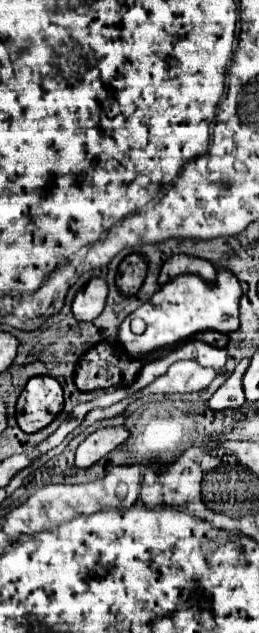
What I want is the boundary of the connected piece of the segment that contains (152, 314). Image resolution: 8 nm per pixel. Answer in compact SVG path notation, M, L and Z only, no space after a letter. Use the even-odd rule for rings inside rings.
M218 268L216 284L206 282L204 278L200 278L196 274L176 276L170 282L166 282L146 304L142 304L138 310L134 310L122 322L122 326L118 330L118 340L132 356L140 356L154 348L162 348L162 346L174 344L178 340L190 338L196 332L204 332L204 330L216 330L216 332L224 332L224 334L234 332L240 322L238 320L240 298L242 298L240 282L226 268ZM132 318L142 318L146 322L144 334L134 334L130 330Z

